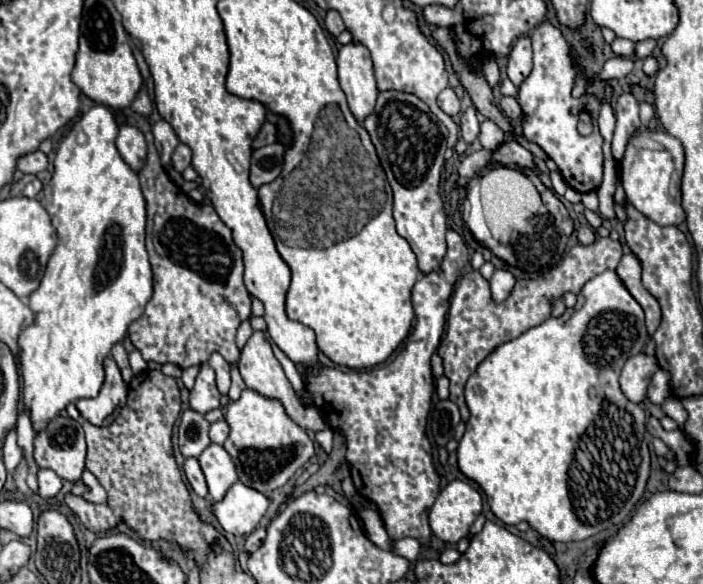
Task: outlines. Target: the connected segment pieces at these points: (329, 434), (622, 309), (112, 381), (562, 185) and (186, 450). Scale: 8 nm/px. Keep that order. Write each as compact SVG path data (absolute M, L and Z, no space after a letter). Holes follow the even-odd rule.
M326 429L320 431L316 434L315 439L319 443L319 445L323 448L323 450L330 454L333 449L333 431L331 429Z
M604 271L604 273L596 275L594 279L590 279L582 287L578 297L580 299L578 299L576 307L566 317L546 319L542 325L528 329L518 339L512 339L512 341L496 347L496 351L490 353L478 365L476 373L466 383L466 403L468 403L470 418L466 423L466 433L458 445L460 471L482 487L492 513L504 525L518 525L520 521L526 521L526 523L530 523L530 527L534 527L542 537L546 537L550 541L582 541L582 539L588 539L594 535L602 535L608 529L620 525L630 515L630 511L636 507L636 503L642 499L646 481L650 477L650 453L648 453L648 441L646 441L644 411L638 405L634 405L632 401L628 401L618 385L618 371L622 369L622 363L628 357L632 357L632 351L634 351L634 355L638 355L646 345L648 333L646 333L646 325L644 325L644 311L638 305L638 301L630 295L630 291L622 283L622 279L618 279L616 271ZM474 387L482 387L484 395L478 397L472 391Z
M112 357L104 359L106 379L102 391L96 399L80 399L76 401L78 411L92 425L106 425L120 415L120 409L126 405L128 387L120 375L120 369Z
M552 171L550 173L550 179L552 182L553 191L559 196L564 196L568 185L561 173L558 173L558 171Z
M186 409L182 413L180 431L178 431L180 453L184 457L198 457L210 445L208 429L210 429L210 423L204 419L204 415L192 409Z

